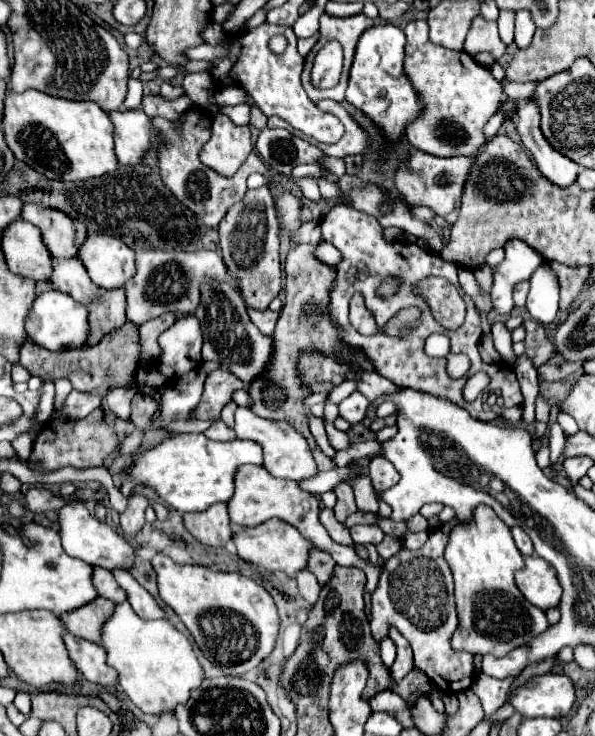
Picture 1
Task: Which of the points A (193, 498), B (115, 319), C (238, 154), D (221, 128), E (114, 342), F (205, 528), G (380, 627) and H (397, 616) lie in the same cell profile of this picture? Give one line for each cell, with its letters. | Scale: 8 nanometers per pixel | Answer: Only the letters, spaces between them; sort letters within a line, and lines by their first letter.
A
B
C D
E
F
G H

